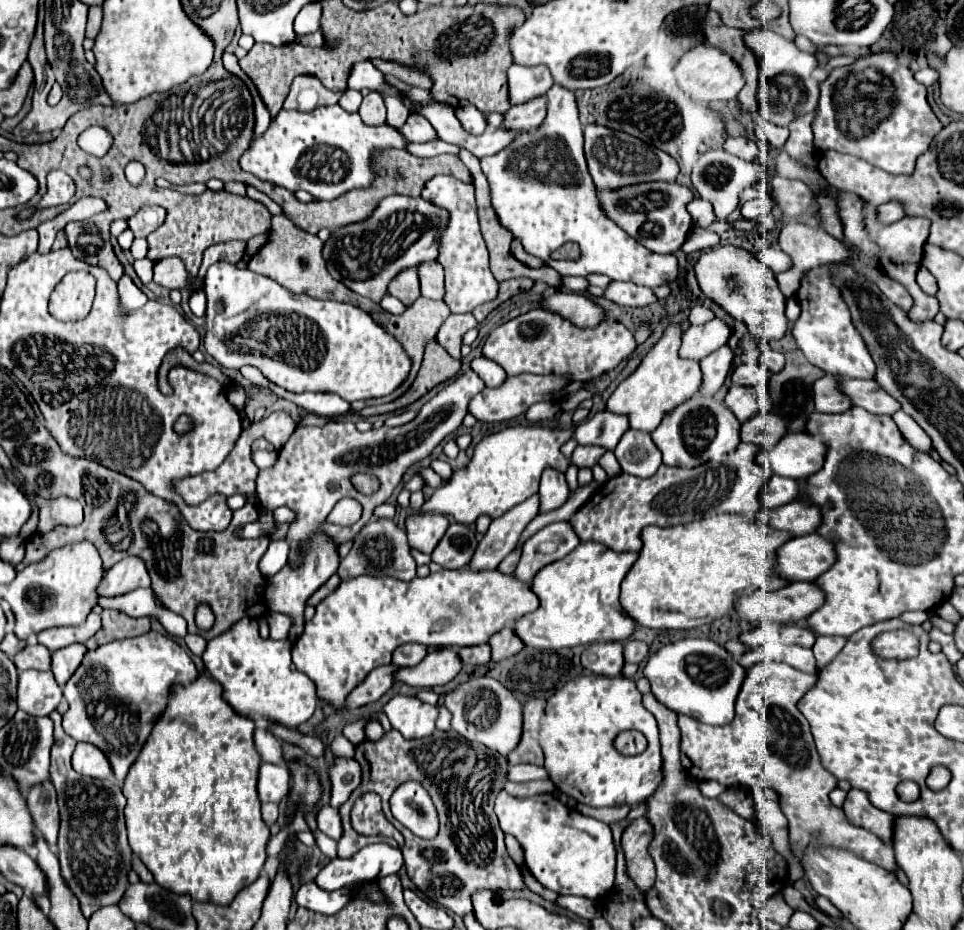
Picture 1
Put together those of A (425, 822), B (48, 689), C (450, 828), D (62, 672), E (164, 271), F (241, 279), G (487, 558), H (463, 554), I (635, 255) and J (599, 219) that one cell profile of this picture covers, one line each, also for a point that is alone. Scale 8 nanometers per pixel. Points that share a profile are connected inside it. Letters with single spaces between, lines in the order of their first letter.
A
B
C
D
E
F
G
H
I J

